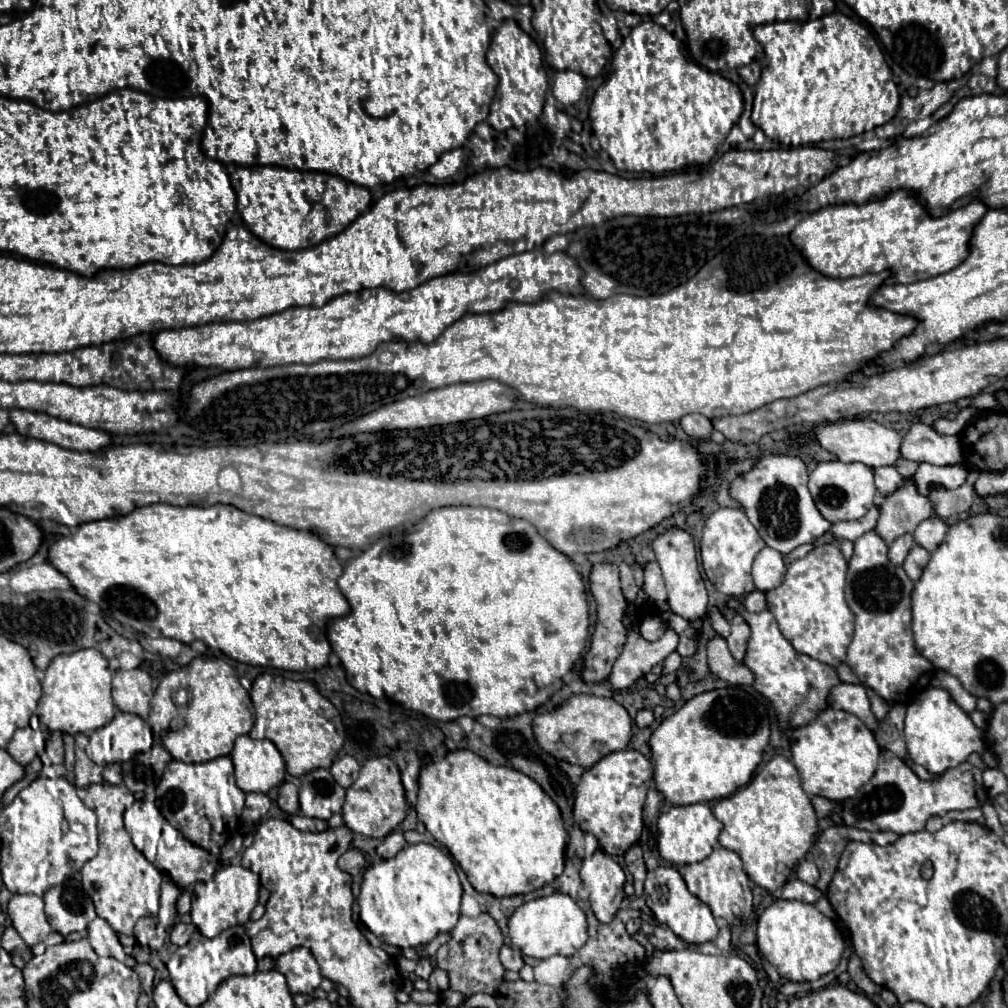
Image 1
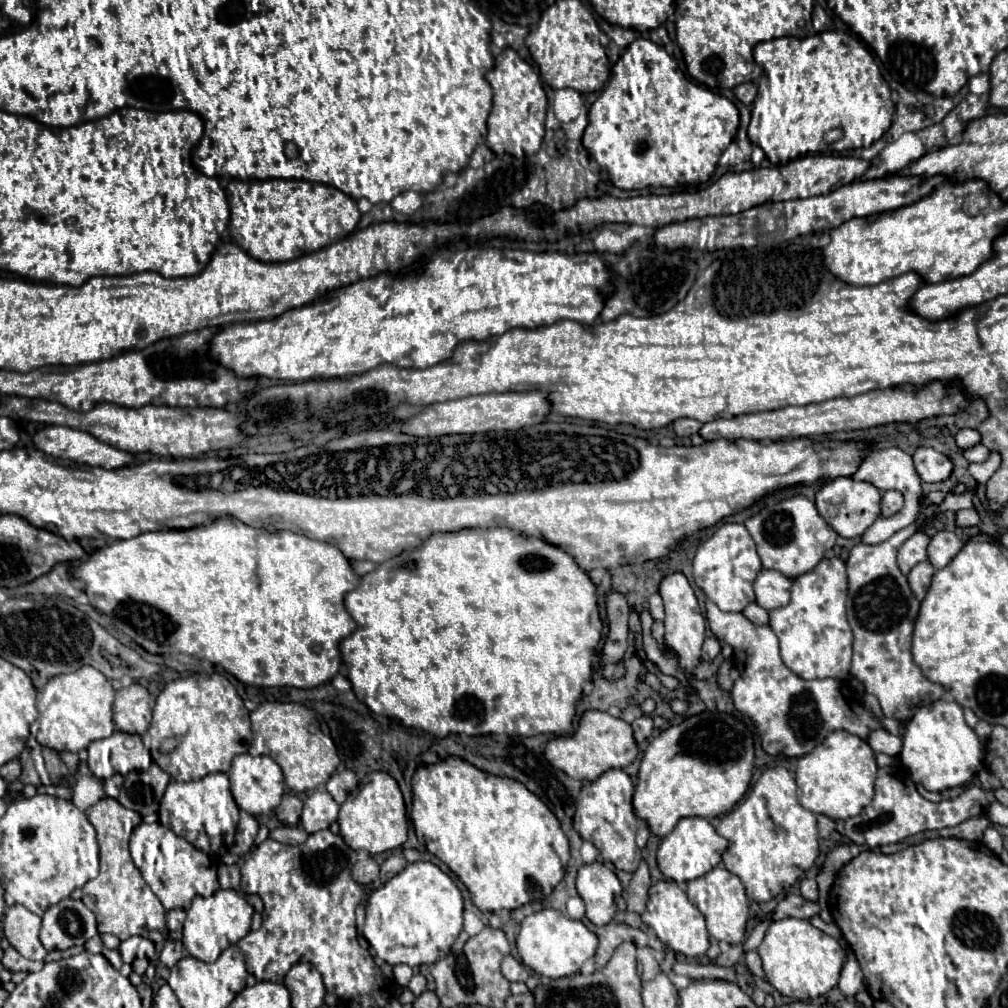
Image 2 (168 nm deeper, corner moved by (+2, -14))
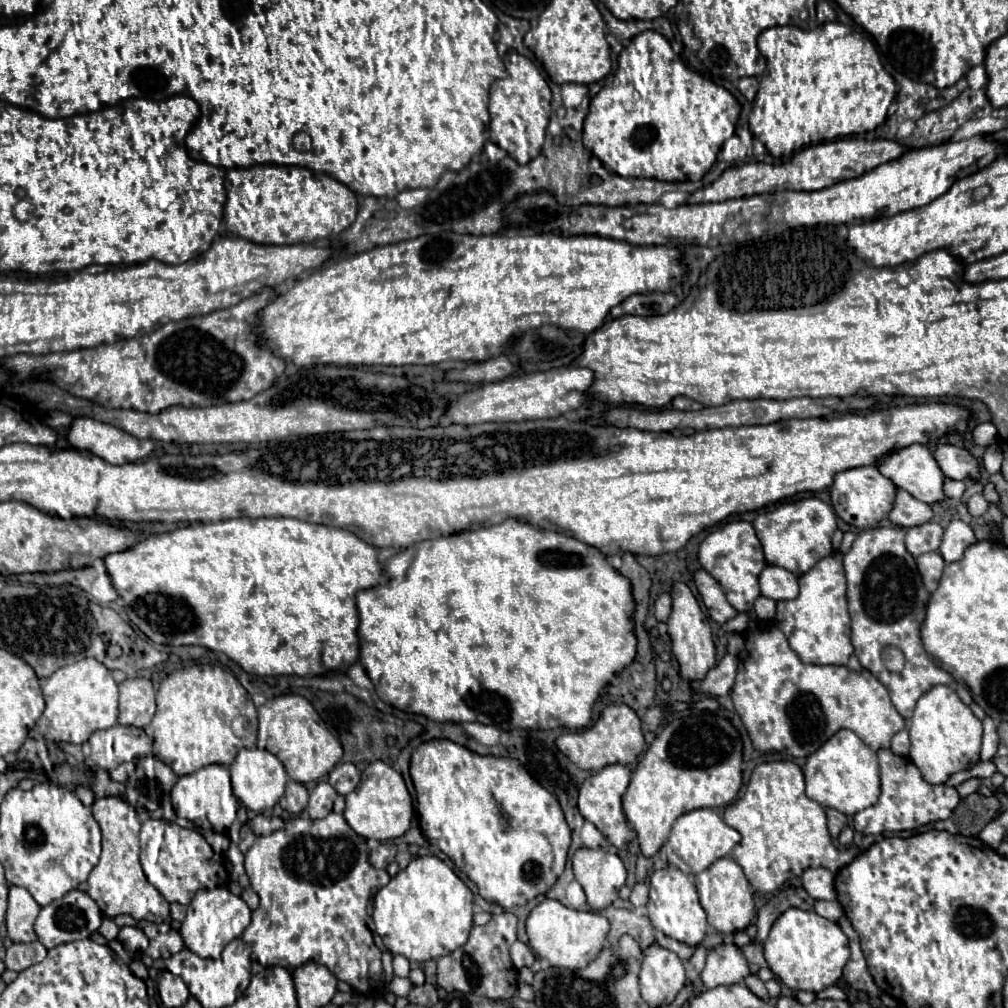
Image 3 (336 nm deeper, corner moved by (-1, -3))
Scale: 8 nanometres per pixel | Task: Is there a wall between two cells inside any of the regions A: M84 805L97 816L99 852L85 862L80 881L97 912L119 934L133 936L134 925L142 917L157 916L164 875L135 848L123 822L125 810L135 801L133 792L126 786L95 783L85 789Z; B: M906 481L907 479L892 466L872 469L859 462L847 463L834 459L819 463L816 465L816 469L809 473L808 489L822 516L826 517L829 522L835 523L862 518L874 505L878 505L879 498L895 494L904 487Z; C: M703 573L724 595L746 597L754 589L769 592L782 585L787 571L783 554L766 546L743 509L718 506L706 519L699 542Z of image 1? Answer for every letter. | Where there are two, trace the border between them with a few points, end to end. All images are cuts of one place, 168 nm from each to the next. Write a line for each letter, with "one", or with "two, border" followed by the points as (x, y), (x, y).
A: one
B: two, border (874, 469), (873, 479), (878, 498)
C: two, border (765, 545), (753, 558), (750, 568), (755, 588)

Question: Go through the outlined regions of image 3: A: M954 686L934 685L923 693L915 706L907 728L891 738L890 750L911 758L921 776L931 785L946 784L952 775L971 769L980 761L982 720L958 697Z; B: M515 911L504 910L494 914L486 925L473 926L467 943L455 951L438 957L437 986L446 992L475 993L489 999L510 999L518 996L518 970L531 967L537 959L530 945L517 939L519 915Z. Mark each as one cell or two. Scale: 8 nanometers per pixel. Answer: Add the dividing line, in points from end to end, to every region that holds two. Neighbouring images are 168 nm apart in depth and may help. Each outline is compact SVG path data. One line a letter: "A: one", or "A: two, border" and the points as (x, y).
A: two, border (907, 727), (909, 738), (908, 756)
B: two, border (517, 940), (509, 948), (511, 962), (517, 970)

